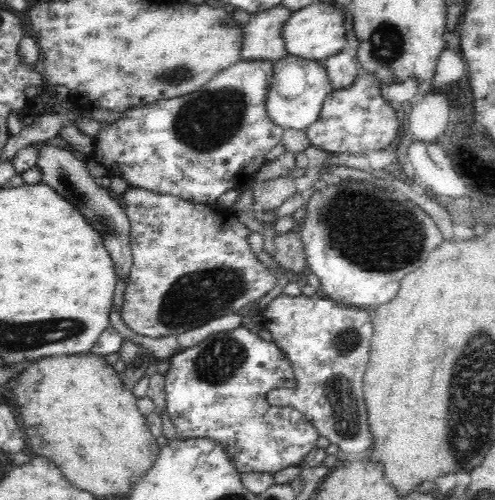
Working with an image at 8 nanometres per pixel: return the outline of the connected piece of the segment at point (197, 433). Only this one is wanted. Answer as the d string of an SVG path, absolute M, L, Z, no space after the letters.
M248 328L234 332L211 334L192 348L182 349L169 358L170 368L164 376L166 406L174 423L174 438L212 439L224 447L239 473L263 472L276 474L289 466L298 466L308 452L316 448L320 438L317 428L294 408L268 404L267 394L276 388L296 388L292 365L284 352L272 341L266 341Z

